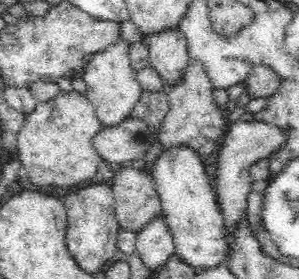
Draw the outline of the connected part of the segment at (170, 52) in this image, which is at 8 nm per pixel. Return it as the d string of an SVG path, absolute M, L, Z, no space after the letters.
M169 28L155 34L142 34L148 47L149 66L157 69L165 84L177 84L187 68L187 39L179 28Z

